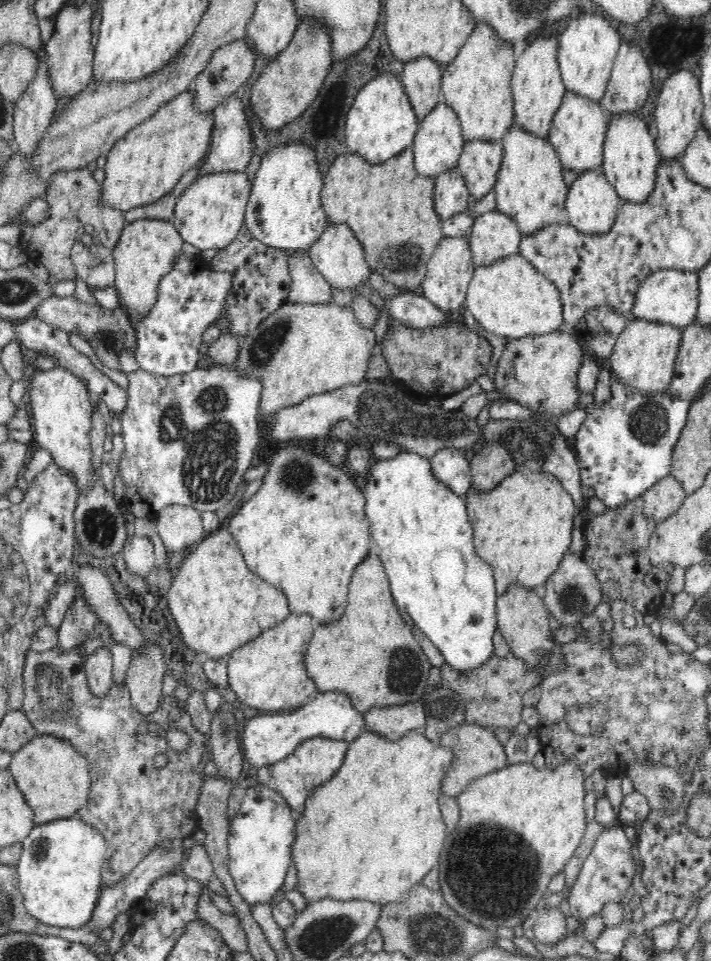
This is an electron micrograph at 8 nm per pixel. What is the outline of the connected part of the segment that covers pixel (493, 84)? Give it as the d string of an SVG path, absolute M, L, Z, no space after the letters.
M480 22L456 58L442 69L444 102L456 112L465 143L480 140L502 144L504 134L515 119L511 89L514 68L512 45L496 35L496 28Z

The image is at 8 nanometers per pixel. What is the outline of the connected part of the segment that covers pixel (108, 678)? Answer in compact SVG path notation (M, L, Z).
M109 646L96 649L84 660L84 668L90 692L104 698L112 688L112 654Z

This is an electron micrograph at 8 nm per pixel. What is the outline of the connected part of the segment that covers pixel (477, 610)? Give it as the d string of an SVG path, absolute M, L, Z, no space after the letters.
M403 447L394 458L373 458L368 474L359 485L365 497L370 536L380 549L379 558L398 610L406 611L454 670L464 672L482 666L494 652L492 637L497 629L497 590L492 567L479 558L475 550L466 500L435 479L430 460Z

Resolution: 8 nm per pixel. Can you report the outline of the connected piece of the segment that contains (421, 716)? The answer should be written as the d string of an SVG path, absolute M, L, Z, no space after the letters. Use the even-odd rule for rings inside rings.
M423 699L400 706L370 708L364 714L365 730L388 740L398 740L408 732L424 732L427 722Z

